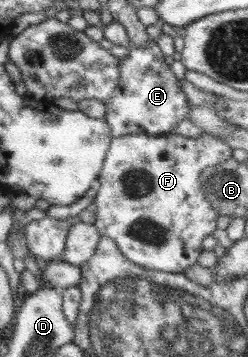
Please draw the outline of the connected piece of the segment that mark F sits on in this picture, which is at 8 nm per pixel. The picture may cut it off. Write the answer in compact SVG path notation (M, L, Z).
M167 134L163 136L153 135L120 135L112 137L110 139L110 145L107 148L102 169L97 174L96 181L99 182L98 190L93 198L93 205L95 205L95 220L93 221L93 227L98 231L100 236L108 237L115 243L117 249L127 258L139 267L144 267L150 270L166 271L169 273L182 273L187 267L191 267L193 263L196 263L198 255L201 250L201 241L203 238L207 238L208 235L215 231L215 220L218 217L218 213L211 209L209 202L203 195L202 187L199 183L199 176L201 171L205 167L215 166L232 155L232 149L226 146L221 140L216 137L211 137L207 134L199 134L195 138L187 138L177 134Z

